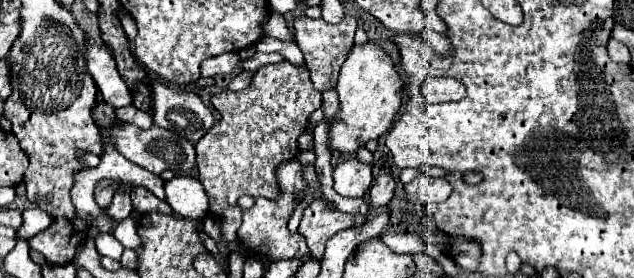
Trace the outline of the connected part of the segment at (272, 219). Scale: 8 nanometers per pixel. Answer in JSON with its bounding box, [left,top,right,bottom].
[238,160,310,260]

